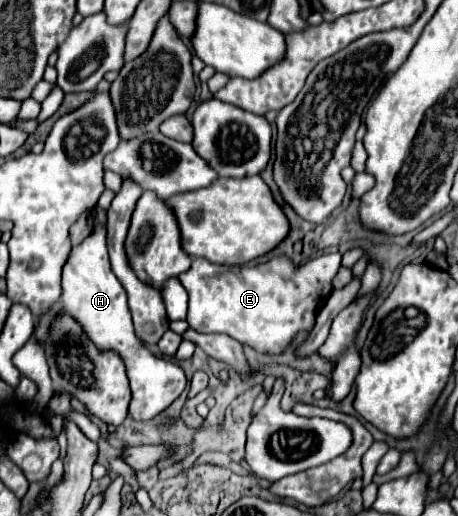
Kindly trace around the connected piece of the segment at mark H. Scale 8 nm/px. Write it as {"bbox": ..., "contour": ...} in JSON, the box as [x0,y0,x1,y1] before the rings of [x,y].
{"bbox":[60,206,188,422],"contour":[[[96,206],[92,216],[96,218],[98,226],[80,246],[72,248],[72,254],[62,270],[60,302],[64,304],[64,310],[82,326],[88,340],[100,352],[110,350],[120,354],[132,388],[130,416],[136,422],[146,422],[158,416],[160,412],[164,412],[182,394],[188,380],[178,364],[154,356],[146,348],[146,344],[136,336],[128,302],[126,302],[126,290],[110,270],[110,260],[106,250],[106,212]]]}

